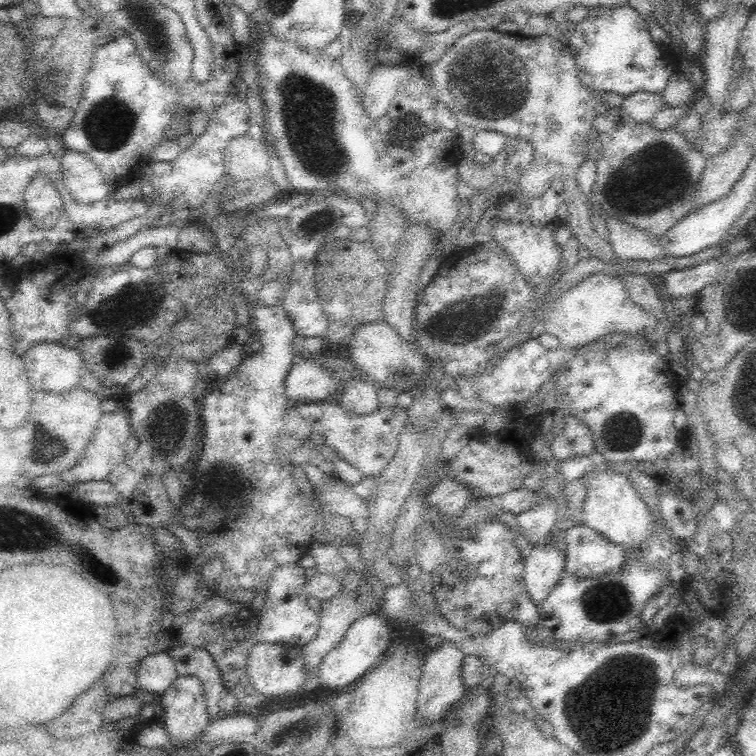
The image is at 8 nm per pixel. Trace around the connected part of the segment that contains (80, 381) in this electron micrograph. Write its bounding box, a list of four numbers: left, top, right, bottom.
[20,342,87,393]

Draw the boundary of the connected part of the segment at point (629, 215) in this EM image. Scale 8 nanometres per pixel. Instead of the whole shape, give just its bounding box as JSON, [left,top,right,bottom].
[588,102,707,237]

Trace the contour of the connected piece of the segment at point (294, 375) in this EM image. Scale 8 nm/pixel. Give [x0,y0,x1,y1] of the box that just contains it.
[285,357,340,406]

